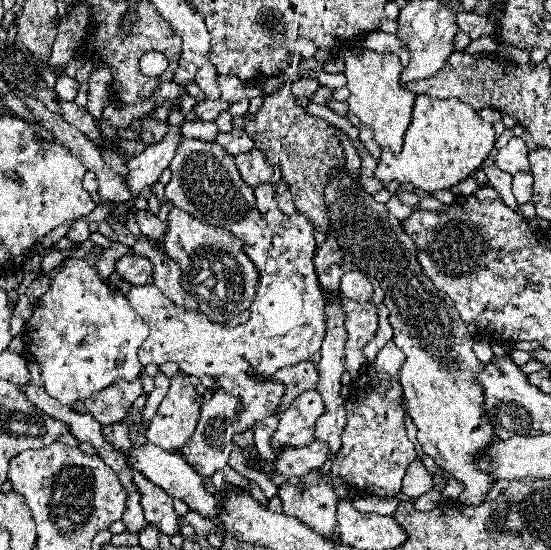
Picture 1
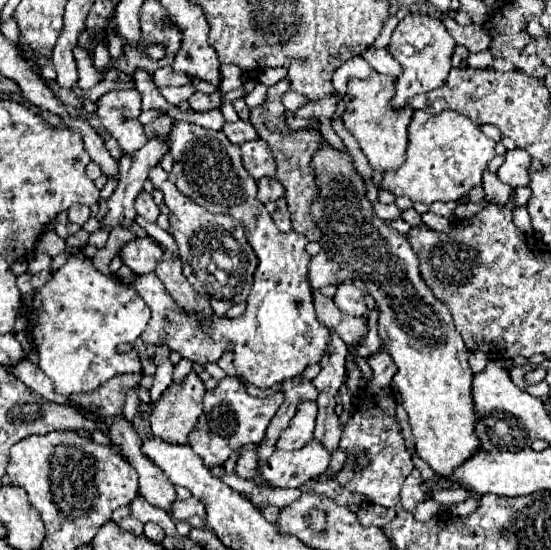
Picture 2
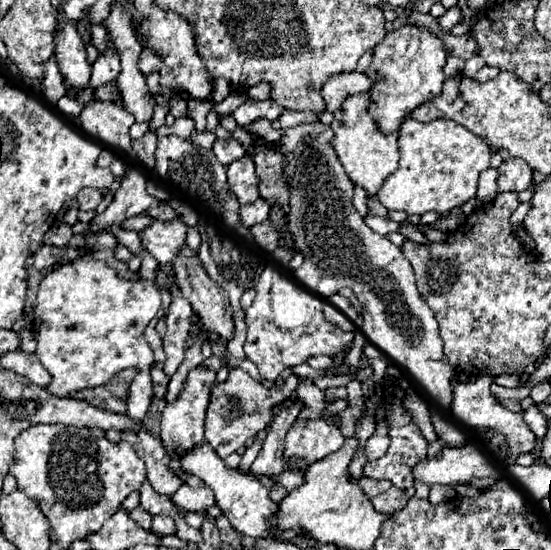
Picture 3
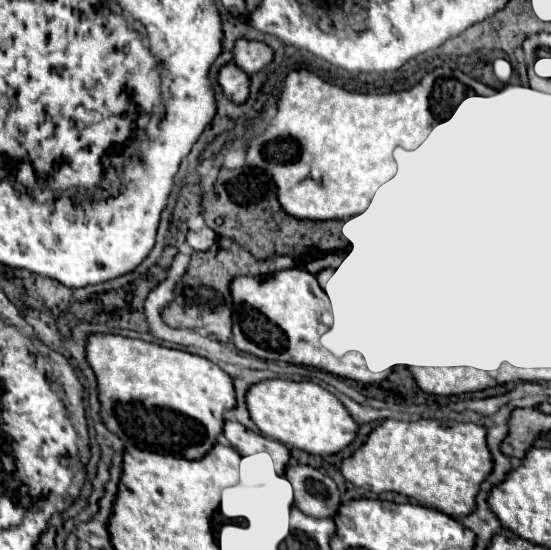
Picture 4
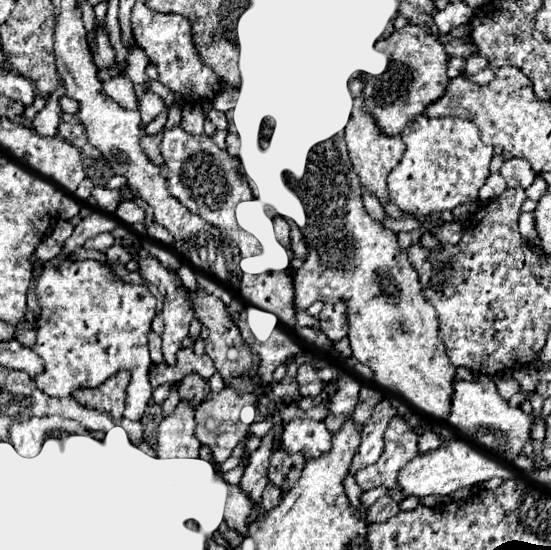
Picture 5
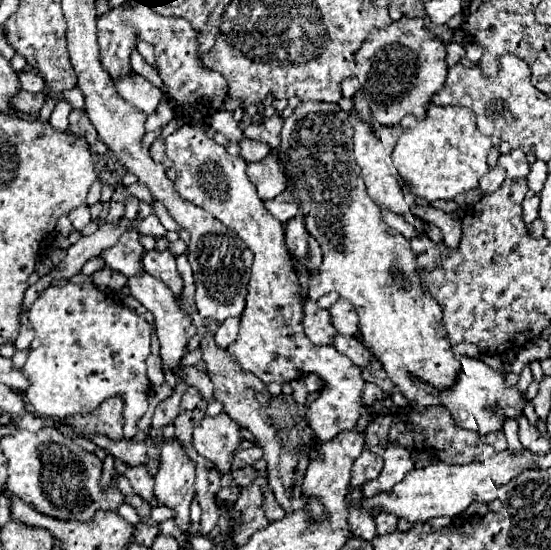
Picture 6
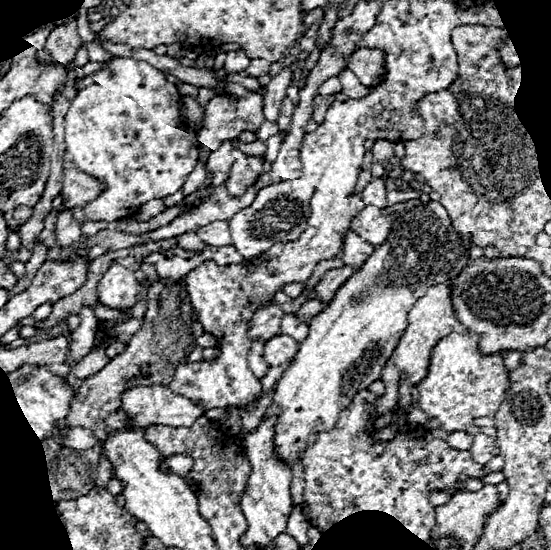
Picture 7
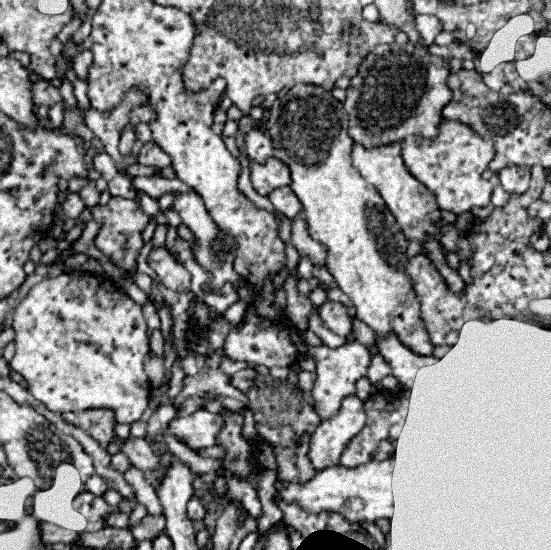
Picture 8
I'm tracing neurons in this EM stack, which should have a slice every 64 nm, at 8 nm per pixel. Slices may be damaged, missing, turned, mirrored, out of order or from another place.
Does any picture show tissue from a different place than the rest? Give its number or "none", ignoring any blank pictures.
4

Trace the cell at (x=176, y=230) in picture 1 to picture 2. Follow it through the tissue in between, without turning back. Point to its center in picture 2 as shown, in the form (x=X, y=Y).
(x=197, y=231)

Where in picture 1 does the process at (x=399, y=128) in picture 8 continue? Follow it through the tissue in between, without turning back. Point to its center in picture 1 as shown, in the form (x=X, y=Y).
(x=427, y=28)

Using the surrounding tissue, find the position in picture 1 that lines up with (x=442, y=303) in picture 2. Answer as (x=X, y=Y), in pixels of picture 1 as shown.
(x=445, y=290)

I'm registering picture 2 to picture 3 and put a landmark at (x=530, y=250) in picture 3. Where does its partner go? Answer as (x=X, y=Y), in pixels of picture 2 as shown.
(x=537, y=242)

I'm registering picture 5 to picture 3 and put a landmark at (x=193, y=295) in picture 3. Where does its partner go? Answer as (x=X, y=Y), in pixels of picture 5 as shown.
(x=187, y=297)

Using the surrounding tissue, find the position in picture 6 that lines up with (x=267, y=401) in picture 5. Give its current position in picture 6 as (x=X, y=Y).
(x=265, y=421)

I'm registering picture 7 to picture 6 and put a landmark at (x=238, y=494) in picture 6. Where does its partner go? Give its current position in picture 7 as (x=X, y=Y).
(x=79, y=337)

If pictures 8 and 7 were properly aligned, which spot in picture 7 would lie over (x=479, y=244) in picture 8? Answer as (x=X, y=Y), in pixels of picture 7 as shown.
(x=405, y=446)

